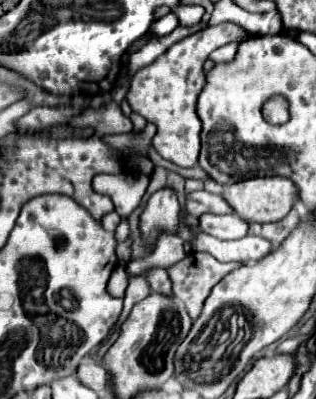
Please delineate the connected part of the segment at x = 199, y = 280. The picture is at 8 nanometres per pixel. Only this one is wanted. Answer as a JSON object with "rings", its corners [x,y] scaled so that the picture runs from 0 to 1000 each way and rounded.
{"rings":[[[598,634],[528,674],[547,709],[547,744],[585,764],[604,799],[623,799],[668,724],[756,664],[763,659],[699,659],[668,634]]]}

